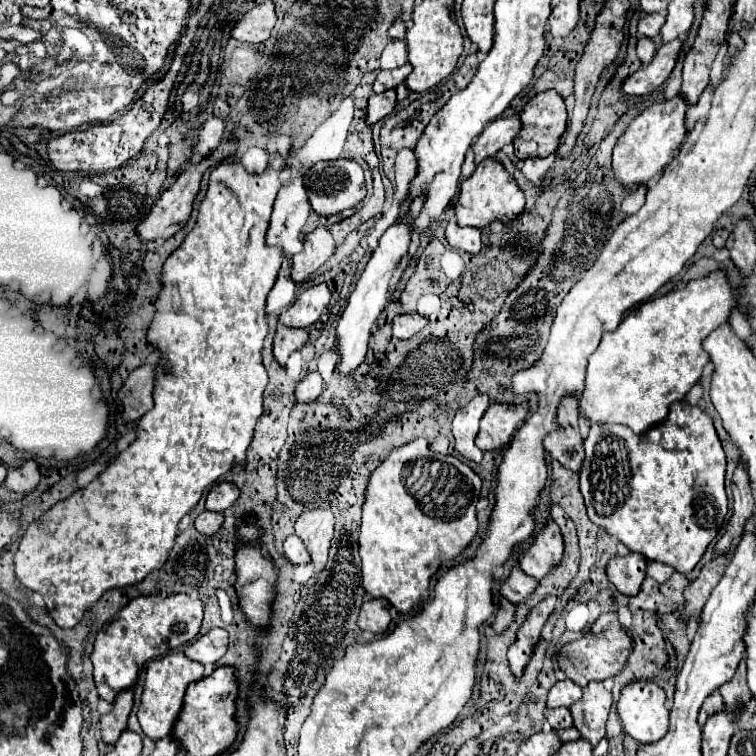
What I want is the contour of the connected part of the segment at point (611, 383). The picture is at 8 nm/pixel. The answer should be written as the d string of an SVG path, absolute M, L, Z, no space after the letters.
M715 270L705 274L703 278L689 280L681 290L667 292L663 296L645 300L641 306L631 310L617 330L605 332L601 338L599 348L589 356L587 376L585 376L585 390L579 398L579 406L585 416L595 424L625 424L635 434L641 434L669 414L669 404L683 400L685 394L699 382L703 374L703 366L709 362L709 354L703 350L703 340L717 330L719 326L727 324L731 312L739 306L735 290L729 282L725 270Z

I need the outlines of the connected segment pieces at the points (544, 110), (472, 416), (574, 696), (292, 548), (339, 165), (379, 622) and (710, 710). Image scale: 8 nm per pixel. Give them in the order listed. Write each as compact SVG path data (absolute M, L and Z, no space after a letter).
M547 90L537 94L521 112L521 120L523 120L523 128L515 138L515 156L517 158L525 158L525 156L537 156L537 158L547 158L549 154L557 152L561 136L567 130L567 110L565 110L565 98L555 92L555 90Z
M479 394L465 408L459 408L453 418L455 450L473 462L479 462L483 458L483 452L475 446L475 436L479 432L479 422L487 412L489 404L491 404L489 396Z
M563 680L557 682L551 690L549 690L549 698L547 698L547 706L549 708L571 708L575 702L579 702L583 696L583 690L573 682L573 680Z
M295 534L285 540L285 544L283 544L283 554L285 554L285 558L287 558L291 564L295 564L295 566L309 562L309 554L307 554L303 542L301 542Z
M329 160L329 162L317 162L303 178L305 182L305 190L311 202L311 208L319 214L319 216L331 216L331 214L339 214L347 208L355 208L367 194L365 190L365 178L363 178L363 168L353 162L353 160Z
M381 598L367 600L359 612L359 628L371 630L375 634L387 632L391 624L391 604Z
M713 692L713 694L707 698L707 702L703 704L701 712L699 712L699 724L703 726L703 724L707 722L707 718L709 718L709 716L719 714L721 710L725 710L725 702L723 702L723 698L721 698L721 694L719 694L719 692Z

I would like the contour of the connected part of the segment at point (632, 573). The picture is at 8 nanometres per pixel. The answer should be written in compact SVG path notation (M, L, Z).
M627 554L627 556L613 556L607 564L607 578L609 582L625 596L633 596L639 592L641 582L645 578L647 560L641 554Z

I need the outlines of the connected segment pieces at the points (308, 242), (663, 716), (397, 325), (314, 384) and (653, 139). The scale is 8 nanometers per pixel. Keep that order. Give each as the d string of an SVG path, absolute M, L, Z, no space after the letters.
M317 228L303 238L303 250L291 258L291 280L295 284L305 282L311 274L317 272L323 262L335 252L333 236L327 228Z
M633 682L623 688L617 710L623 730L641 744L657 742L669 730L665 692L653 682Z
M417 312L413 314L399 314L393 318L393 336L397 338L411 338L419 330L423 330L429 324L427 318L419 316Z
M311 372L305 376L303 382L297 384L295 388L295 398L299 404L313 404L323 392L323 378L319 372Z
M681 96L659 102L649 108L645 108L625 130L625 134L617 140L613 148L613 174L623 186L641 186L649 184L651 180L657 180L669 162L675 158L675 152L679 150L683 138L685 138L685 118L687 106Z

